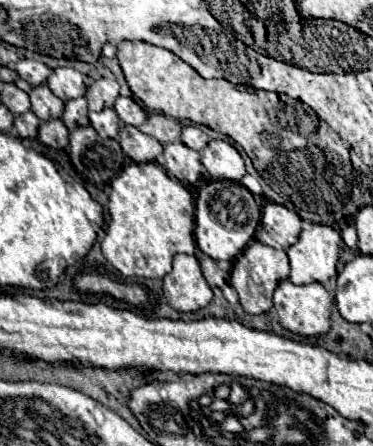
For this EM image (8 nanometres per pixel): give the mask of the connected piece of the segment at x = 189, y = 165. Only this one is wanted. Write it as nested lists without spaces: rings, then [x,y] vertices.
[[[182,142],[164,144],[164,158],[166,158],[166,172],[178,178],[180,182],[194,184],[200,178],[202,164],[200,164],[200,152],[190,150]]]

